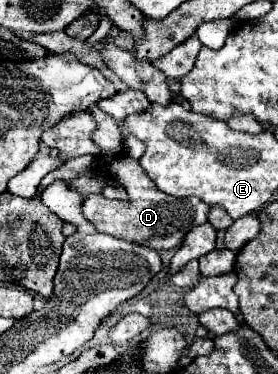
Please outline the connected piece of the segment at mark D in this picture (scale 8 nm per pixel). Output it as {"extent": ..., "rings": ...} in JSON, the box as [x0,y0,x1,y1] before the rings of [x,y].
{"extent":[83,157,209,250],"rings":[[[130,157],[116,158],[111,166],[109,173],[115,175],[116,179],[121,179],[129,200],[119,202],[119,200],[107,200],[99,194],[91,194],[83,202],[83,216],[97,228],[97,232],[105,232],[117,238],[125,238],[129,242],[137,242],[155,250],[165,250],[165,248],[177,248],[181,246],[185,234],[199,224],[207,222],[209,206],[191,196],[191,198],[173,198],[157,190],[155,182],[145,174],[139,162]]]}

